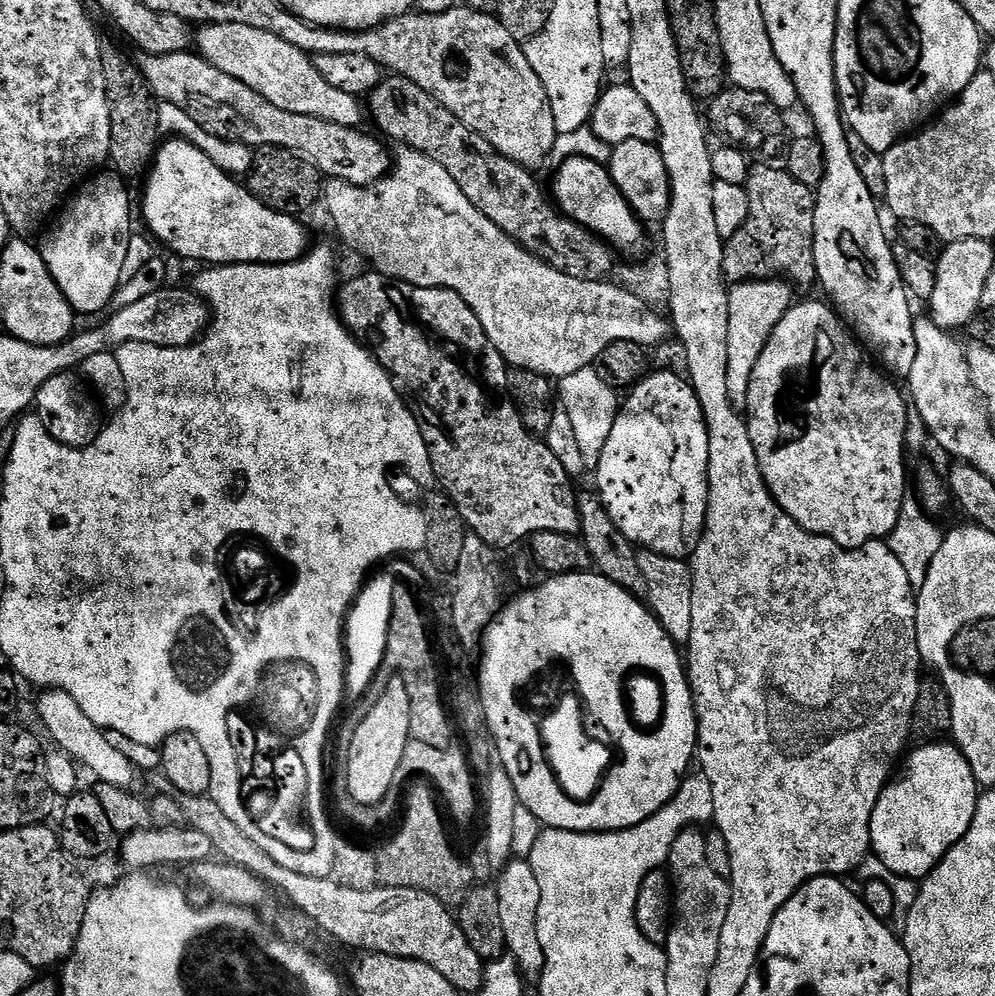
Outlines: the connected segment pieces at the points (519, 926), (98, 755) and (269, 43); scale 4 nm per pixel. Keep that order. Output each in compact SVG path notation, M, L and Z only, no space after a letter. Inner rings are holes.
M512 858L499 873L500 881L494 884L498 896L499 917L502 918L502 931L505 935L507 951L525 977L539 977L544 970L544 951L538 938L538 878L534 878L531 863L524 858ZM528 975L528 976L527 976Z
M49 688L41 691L39 695L40 701L36 704L36 712L40 715L40 720L44 723L49 738L56 743L53 745L59 751L72 757L77 765L83 766L85 769L88 767L101 784L129 790L137 787L135 784L138 770L130 762L130 758L126 758L126 754L121 754L119 750L114 750L114 746L110 746L105 729L90 722L90 718L86 718L86 714L82 710L82 706L78 706L78 702L74 702L74 698L70 694L57 688Z
M205 24L195 33L194 44L210 66L222 70L222 74L230 74L230 78L238 78L238 82L246 82L266 102L290 110L290 114L306 114L347 128L360 128L366 120L365 105L357 97L330 86L318 74L313 57L270 34L270 30L254 30L254 26L241 24Z

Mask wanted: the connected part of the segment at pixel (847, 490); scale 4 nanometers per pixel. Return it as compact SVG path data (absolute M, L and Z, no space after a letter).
M804 300L801 304L800 301L793 303L792 309L774 328L774 334L766 342L762 355L758 358L757 365L754 366L754 374L750 380L746 405L748 433L750 434L750 442L754 442L754 454L758 458L762 478L766 482L768 493L776 500L777 506L790 518L794 518L794 522L798 522L800 528L805 528L812 535L830 538L835 544L843 548L860 548L871 540L884 540L891 536L900 517L906 495L904 487L908 484L908 472L904 469L904 456L906 457L904 435L908 425L910 404L905 393L903 396L891 384L893 381L869 359L865 349L854 339L853 333L846 327L843 319L827 303L824 304L819 304L816 300Z

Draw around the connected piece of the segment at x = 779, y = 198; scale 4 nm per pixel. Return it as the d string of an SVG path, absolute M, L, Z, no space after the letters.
M755 165L746 183L750 210L746 222L724 246L724 278L733 285L747 280L783 278L793 285L808 288L817 283L814 266L813 189L796 181L783 167Z

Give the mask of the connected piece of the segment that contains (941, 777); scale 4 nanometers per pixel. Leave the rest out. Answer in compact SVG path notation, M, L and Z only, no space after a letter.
M944 742L937 743L935 746L920 746L920 749L918 749L917 752L909 758L908 765L906 765L905 768L901 770L900 780L895 780L896 779L893 779L891 783L885 787L884 793L878 798L876 809L872 815L872 821L870 822L872 852L880 858L882 863L884 863L888 870L894 873L894 875L908 877L911 880L919 882L923 880L924 877L929 876L929 874L939 866L940 859L964 837L966 830L969 828L969 826L971 826L972 819L976 813L978 785L970 766L966 762L966 758L962 755L959 748L955 746L949 746L949 748L947 748L947 746L944 745Z

